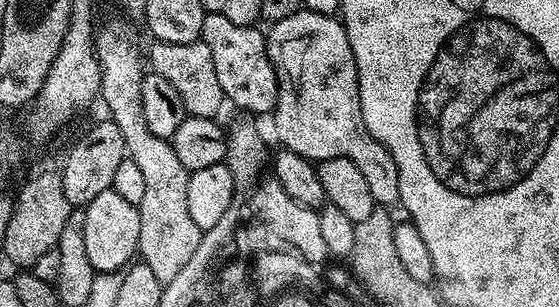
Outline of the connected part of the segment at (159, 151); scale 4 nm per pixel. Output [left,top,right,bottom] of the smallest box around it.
[96,21,201,283]

